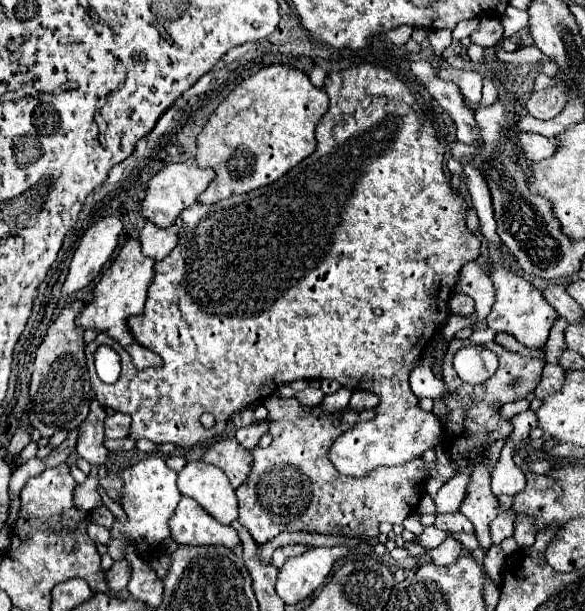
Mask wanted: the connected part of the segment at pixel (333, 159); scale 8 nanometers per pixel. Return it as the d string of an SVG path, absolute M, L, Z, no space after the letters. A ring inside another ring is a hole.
M363 63L363 65L351 67L347 71L331 73L325 81L325 91L329 95L331 105L329 105L329 111L321 117L317 131L315 131L317 149L307 159L303 159L297 167L293 167L285 177L281 177L273 185L261 187L257 191L243 193L243 195L231 195L229 199L223 199L221 203L215 203L213 207L193 205L193 207L187 207L185 211L181 211L183 227L179 231L179 243L163 261L155 263L155 267L153 267L155 277L147 291L145 311L141 315L135 315L129 319L129 327L131 327L135 339L143 347L155 351L163 359L163 367L157 367L155 375L149 369L137 371L133 367L133 361L129 359L129 355L113 339L109 339L109 335L97 335L95 341L91 341L85 347L87 369L90 375L91 389L95 391L95 399L103 407L111 407L117 413L131 415L133 423L131 423L129 437L133 437L133 439L145 437L157 445L173 443L175 447L193 447L199 441L207 441L211 437L219 435L225 429L225 423L233 413L245 409L247 405L251 405L255 401L267 399L281 385L287 385L297 379L307 379L307 381L331 379L331 381L341 383L341 387L347 387L349 391L371 391L379 397L377 415L374 420L361 423L361 428L356 428L356 426L351 428L336 439L329 451L331 462L343 475L365 477L369 471L373 471L381 465L407 463L409 459L423 455L429 447L433 449L441 443L443 427L433 413L427 413L419 407L419 399L413 395L413 391L409 387L409 375L419 365L419 361L427 349L427 341L431 343L433 337L437 333L441 333L447 317L451 315L449 299L455 291L455 285L459 283L461 267L479 257L481 241L479 241L479 237L469 233L465 215L463 215L463 209L467 209L467 205L463 205L465 203L463 197L451 189L451 185L443 173L445 147L441 143L443 139L439 135L439 129L435 127L435 123L431 119L425 119L425 123L423 123L423 119L419 119L419 115L413 111L415 97L411 95L409 87L393 75L393 71L371 65L371 63ZM375 309L381 309L383 313L375 315ZM99 345L107 345L107 347L115 349L121 357L121 375L119 375L119 381L115 381L113 385L103 383L96 373L94 355ZM203 413L211 413L215 417L215 421L217 421L215 427L205 429L199 423L199 417Z

